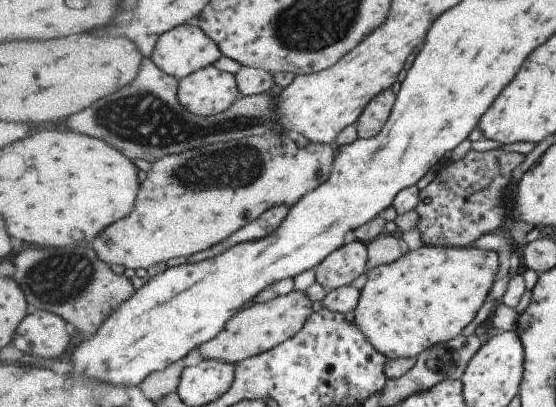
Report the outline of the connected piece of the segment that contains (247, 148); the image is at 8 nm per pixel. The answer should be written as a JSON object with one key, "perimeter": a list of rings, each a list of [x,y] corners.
{"perimeter":[[[286,134],[252,136],[218,142],[155,160],[151,172],[143,175],[147,178],[145,182],[142,177],[133,214],[110,224],[90,246],[107,264],[119,264],[133,270],[146,269],[181,256],[187,259],[213,248],[279,204],[293,208],[309,192],[329,180],[337,151],[336,146],[331,144],[309,141],[306,146],[299,147],[294,141],[293,137]]]}

